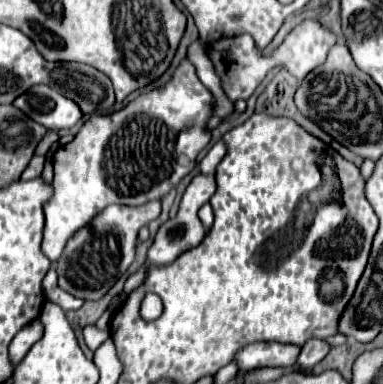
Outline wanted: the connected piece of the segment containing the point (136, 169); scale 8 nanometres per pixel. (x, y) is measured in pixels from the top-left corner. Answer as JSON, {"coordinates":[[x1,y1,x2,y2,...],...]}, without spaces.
{"coordinates":[[189,60,181,62,171,82,165,88,157,88,153,92,141,94,133,102,129,102,123,110,109,116,91,116,75,140,67,146,59,146,53,156,55,180,53,180,53,196,45,202,45,232,43,232,43,254,57,264,63,256,63,250,71,236,89,226,93,218,103,212,111,204,125,206,141,206,149,200,163,200,197,164,197,154,209,144,211,134,205,130,207,120,211,116,211,92,201,84,195,74,195,68]]}

